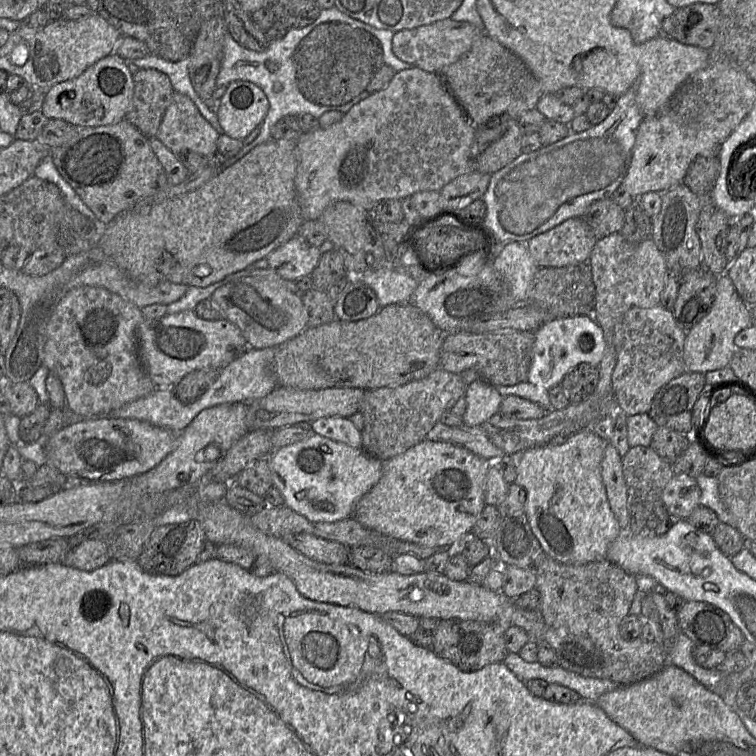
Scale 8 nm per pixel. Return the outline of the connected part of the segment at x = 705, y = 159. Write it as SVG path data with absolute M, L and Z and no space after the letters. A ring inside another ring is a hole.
M718 150L715 154L701 154L690 164L683 183L698 196L710 195L719 173Z

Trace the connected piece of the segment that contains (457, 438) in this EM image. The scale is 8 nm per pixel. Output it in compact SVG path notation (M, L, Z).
M438 422L427 433L426 440L461 446L493 463L503 456L503 452L488 439L480 426L451 427Z

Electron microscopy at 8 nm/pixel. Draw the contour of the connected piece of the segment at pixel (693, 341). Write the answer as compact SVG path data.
M727 273L719 275L716 296L710 311L686 334L684 342L686 372L705 374L728 366L736 349L735 336L751 324L751 307L739 296L729 275Z

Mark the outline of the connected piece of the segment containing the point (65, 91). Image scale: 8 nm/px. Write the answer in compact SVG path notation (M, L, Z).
M112 53L88 67L81 75L50 87L40 111L49 119L60 119L79 128L114 124L125 119L132 106L133 74L128 63Z

